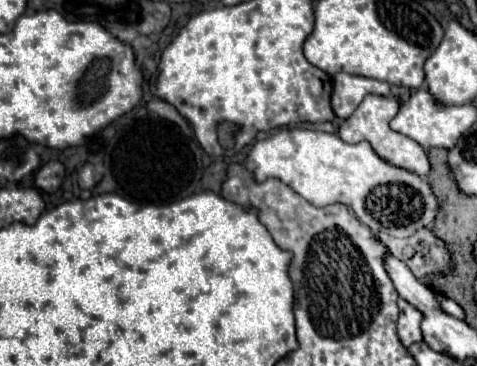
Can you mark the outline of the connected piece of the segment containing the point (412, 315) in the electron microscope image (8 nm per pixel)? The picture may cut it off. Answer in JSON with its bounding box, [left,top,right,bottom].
[398,298,422,346]

